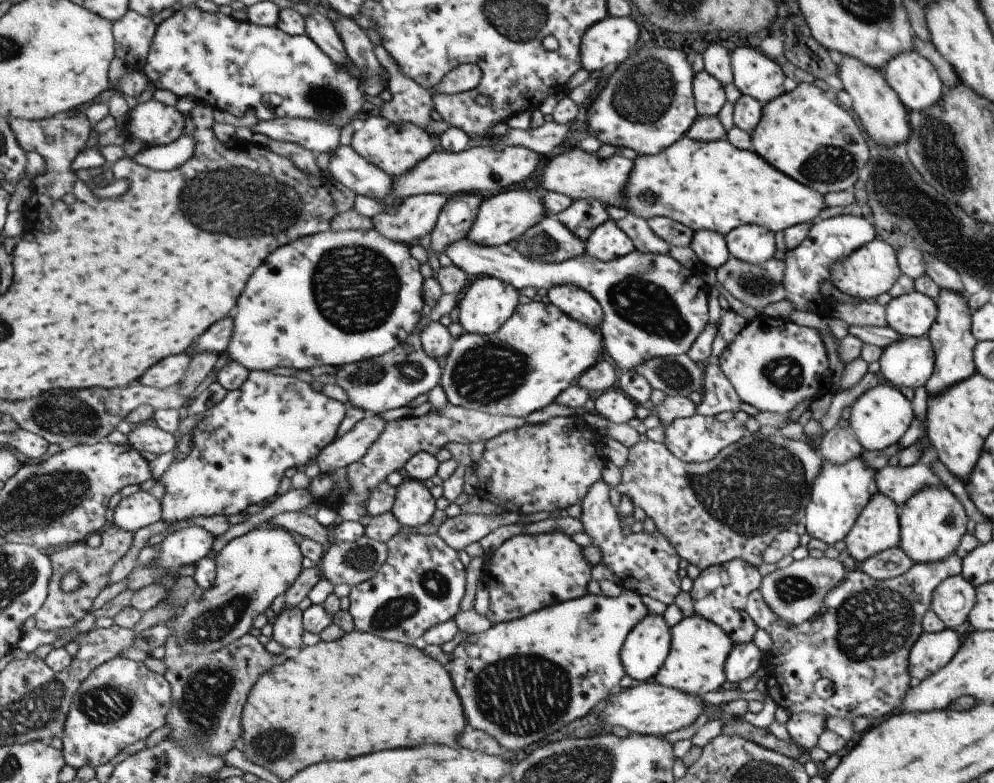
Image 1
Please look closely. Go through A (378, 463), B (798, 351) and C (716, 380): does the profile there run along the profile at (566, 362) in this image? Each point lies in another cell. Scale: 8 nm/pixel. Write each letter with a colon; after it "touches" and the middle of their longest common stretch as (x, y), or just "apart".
A: touches (483, 411)
B: apart
C: apart

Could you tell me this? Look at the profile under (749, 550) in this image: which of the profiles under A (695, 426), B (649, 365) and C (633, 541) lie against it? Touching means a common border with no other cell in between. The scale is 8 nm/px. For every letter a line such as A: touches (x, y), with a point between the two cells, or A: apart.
A: touches (702, 461)
B: apart
C: touches (668, 542)

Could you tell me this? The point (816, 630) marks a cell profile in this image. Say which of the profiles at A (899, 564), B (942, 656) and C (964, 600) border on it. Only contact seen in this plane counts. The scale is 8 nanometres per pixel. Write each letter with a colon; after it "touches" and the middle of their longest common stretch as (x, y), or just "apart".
A: touches (884, 579)
B: touches (906, 658)
C: touches (938, 583)

